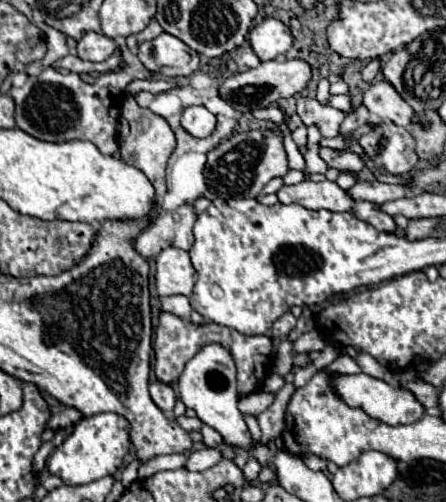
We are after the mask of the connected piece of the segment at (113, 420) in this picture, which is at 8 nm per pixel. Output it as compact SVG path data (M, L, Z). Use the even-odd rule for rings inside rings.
M112 412L96 414L90 418L82 418L80 422L74 424L72 434L48 458L48 470L50 474L62 478L66 484L72 484L72 486L88 484L92 480L112 476L122 464L124 454L128 450L130 450L128 422L122 416Z

